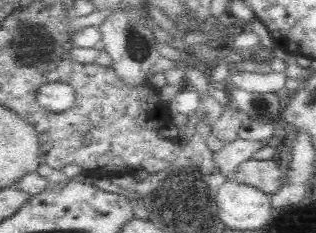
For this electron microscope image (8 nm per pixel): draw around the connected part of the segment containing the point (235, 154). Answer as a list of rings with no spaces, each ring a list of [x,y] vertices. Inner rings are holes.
[[[236,138],[236,141],[226,144],[221,150],[214,154],[222,174],[233,179],[233,172],[241,163],[252,159],[252,155],[265,145],[268,145],[267,139],[242,139]]]

